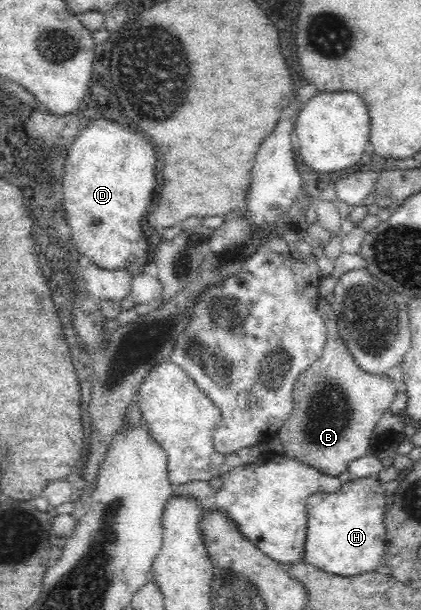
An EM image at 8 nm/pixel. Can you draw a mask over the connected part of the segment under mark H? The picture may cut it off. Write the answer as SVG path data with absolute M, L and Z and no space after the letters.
M378 478L342 482L336 492L317 492L307 498L307 535L302 561L338 576L376 571L386 555L386 492Z

